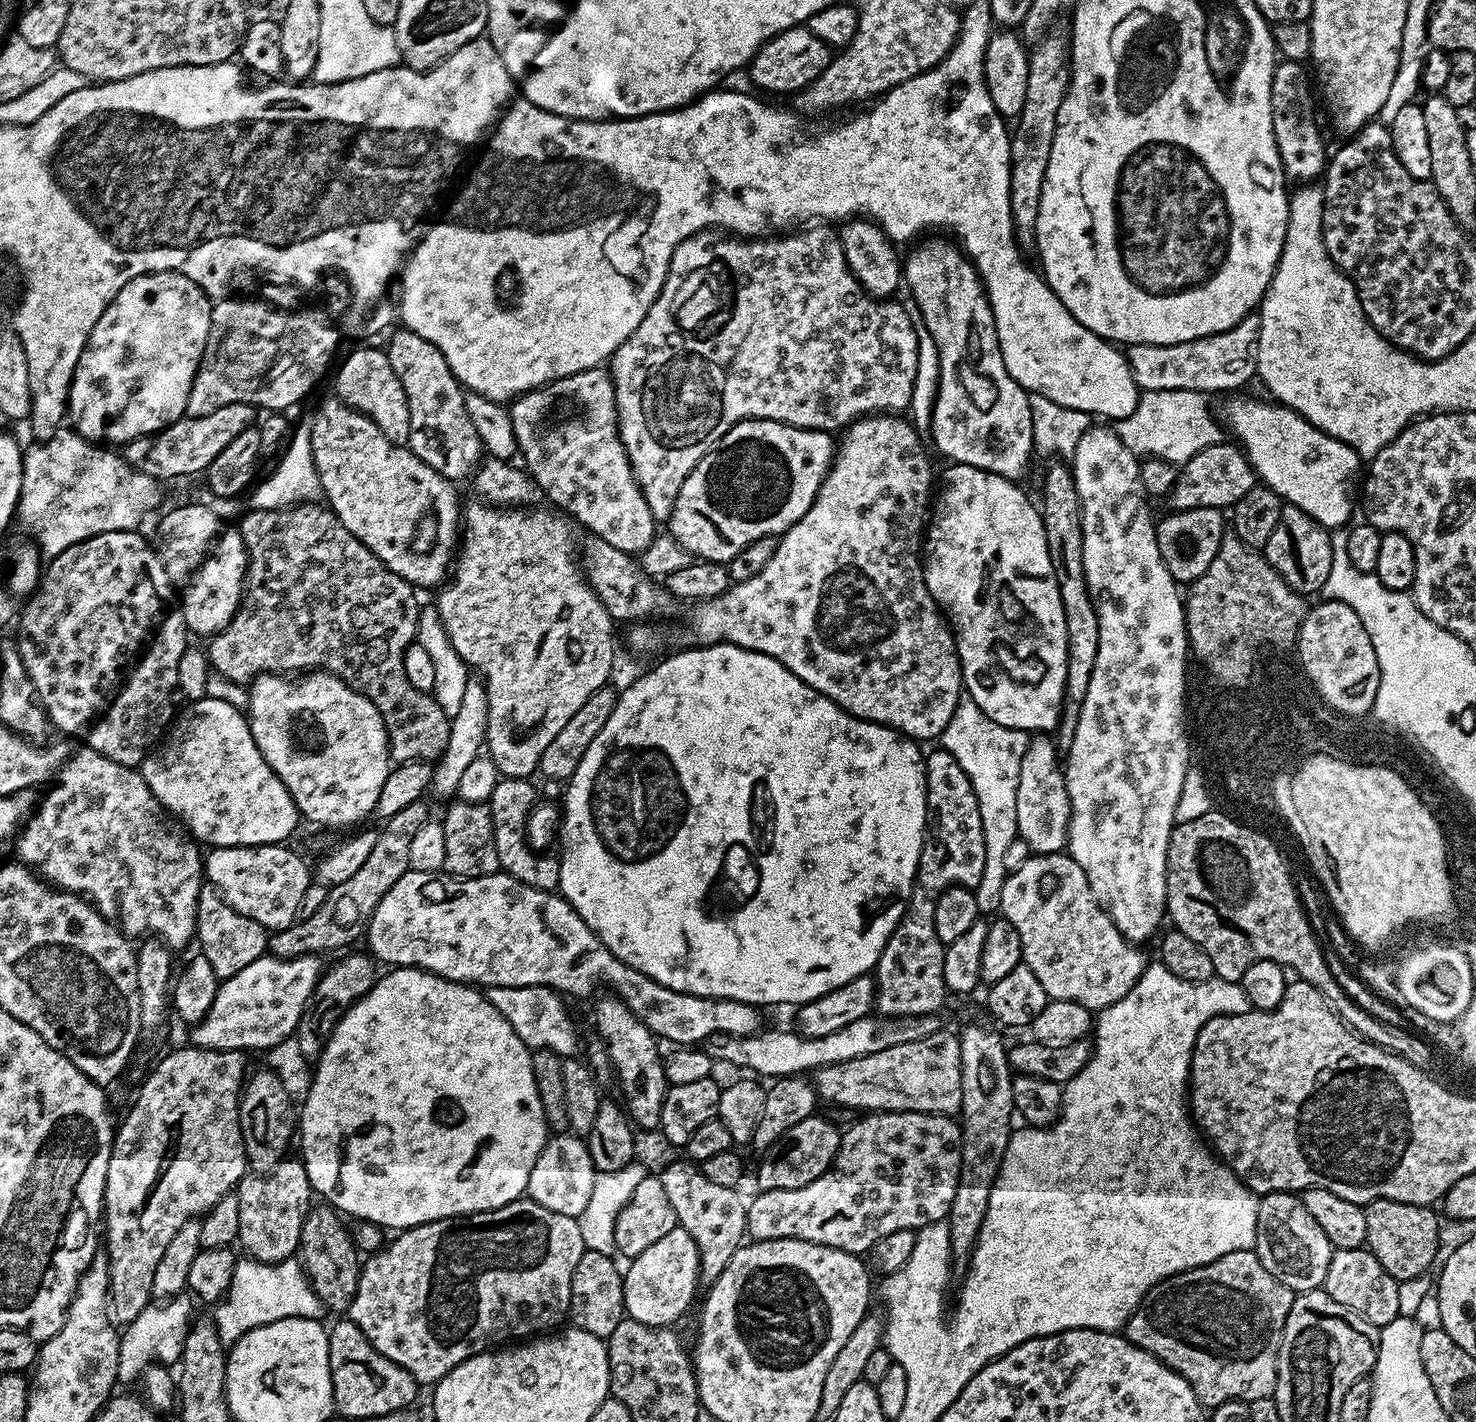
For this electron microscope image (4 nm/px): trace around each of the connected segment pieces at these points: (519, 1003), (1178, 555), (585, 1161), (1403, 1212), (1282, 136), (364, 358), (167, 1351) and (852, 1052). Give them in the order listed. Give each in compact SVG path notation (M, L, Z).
M543 984L534 986L498 986L487 989L486 995L498 1014L510 1022L514 1034L522 1038L522 1042L530 1049L545 1048L554 1050L560 1056L572 1058L577 1055L576 1047L580 1044L580 1036L576 1033L576 1024L564 1005L565 997L551 987Z
M1191 508L1190 510L1172 510L1169 516L1155 521L1158 554L1162 562L1166 562L1166 570L1174 577L1177 585L1188 586L1197 580L1210 562L1214 562L1214 554L1222 546L1222 538L1226 534L1226 516L1219 508Z
M556 1134L545 1143L534 1162L534 1170L530 1170L527 1195L538 1202L538 1206L554 1210L554 1214L579 1218L582 1210L586 1210L586 1202L590 1202L590 1193L594 1191L597 1175L587 1143L576 1134Z
M1371 1200L1369 1204L1363 1205L1363 1210L1366 1214L1364 1244L1374 1254L1374 1258L1382 1262L1386 1274L1399 1281L1425 1275L1427 1268L1435 1262L1436 1255L1440 1252L1441 1217L1437 1209L1427 1204Z
M1281 59L1277 63L1270 86L1270 110L1274 122L1274 142L1282 158L1285 177L1295 182L1316 182L1326 171L1330 152L1324 149L1324 136L1320 133L1320 120L1316 117L1318 100L1314 95L1309 69L1304 67L1298 60Z
M356 348L344 361L335 369L336 372L336 392L335 395L344 404L349 404L356 412L364 416L369 416L371 420L382 430L386 438L390 438L393 444L401 446L407 445L410 434L410 410L406 402L406 394L402 390L402 382L398 382L398 374L394 374L390 366L390 358L387 351L376 348Z
M187 1293L169 1297L163 1302L150 1302L142 1313L134 1318L134 1322L123 1327L119 1342L117 1381L136 1381L143 1375L145 1369L155 1362L164 1366L179 1363L182 1348L185 1346L186 1334L192 1325L193 1299Z
M873 1014L866 1018L858 1018L858 1022L850 1022L850 1026L842 1026L842 1030L834 1030L834 1034L826 1034L822 1038L801 1036L799 1031L768 1032L761 1030L754 1036L722 1036L707 1041L706 1051L713 1061L725 1060L728 1064L737 1064L740 1068L753 1068L755 1075L783 1078L797 1074L808 1074L831 1064L850 1062L854 1058L862 1058L866 1054L874 1054L878 1050L886 1050L890 1046L898 1046L902 1042L914 1042L926 1038L930 1034L941 1031L941 1017L901 1016L899 1018L881 1018Z

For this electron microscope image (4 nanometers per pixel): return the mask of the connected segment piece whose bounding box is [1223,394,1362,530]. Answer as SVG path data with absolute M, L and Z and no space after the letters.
M1244 394L1225 399L1228 401L1224 404L1223 423L1226 428L1228 423L1237 441L1244 440L1240 441L1244 455L1257 477L1277 492L1281 501L1298 506L1324 528L1343 529L1353 519L1352 491L1357 491L1362 476L1360 455L1346 442L1338 442L1338 438L1318 430L1292 408L1267 399L1247 400L1240 395Z

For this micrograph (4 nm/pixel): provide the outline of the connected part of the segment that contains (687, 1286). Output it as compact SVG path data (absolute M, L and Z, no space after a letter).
M677 1226L659 1242L654 1242L654 1246L631 1257L629 1264L632 1265L623 1273L625 1313L646 1326L667 1328L675 1325L675 1320L691 1306L700 1284L700 1259L694 1238Z

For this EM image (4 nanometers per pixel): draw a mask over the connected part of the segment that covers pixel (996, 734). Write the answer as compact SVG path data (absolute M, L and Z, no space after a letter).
M961 695L958 706L954 710L954 718L946 726L946 730L938 737L939 743L954 758L958 758L958 766L966 770L970 782L974 786L974 794L978 794L978 810L982 810L982 838L986 842L986 866L982 866L982 882L974 885L978 898L978 910L981 914L999 913L1002 902L1002 886L1010 871L1008 864L1008 851L1012 843L1018 840L1018 774L1022 770L1022 756L1026 754L1029 733L1014 730L1010 726L998 726L994 718L986 718L986 714L974 702L971 696Z

